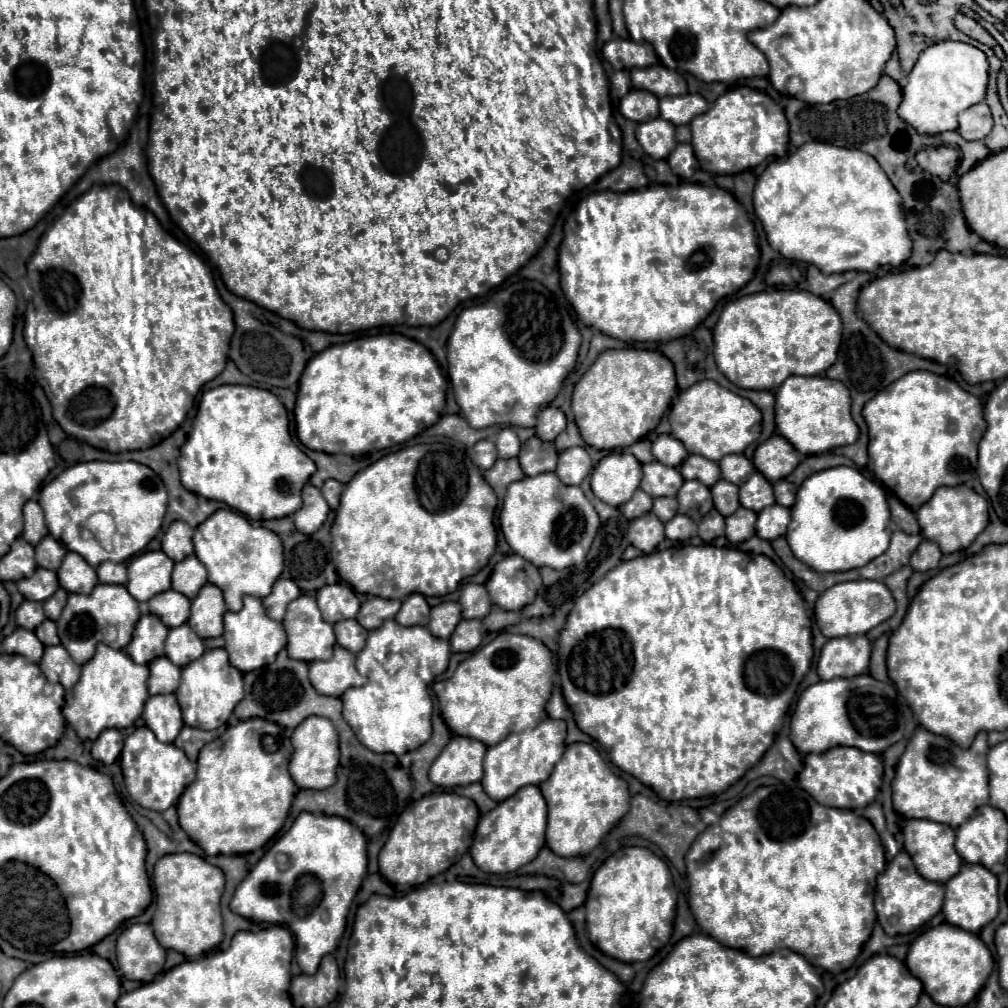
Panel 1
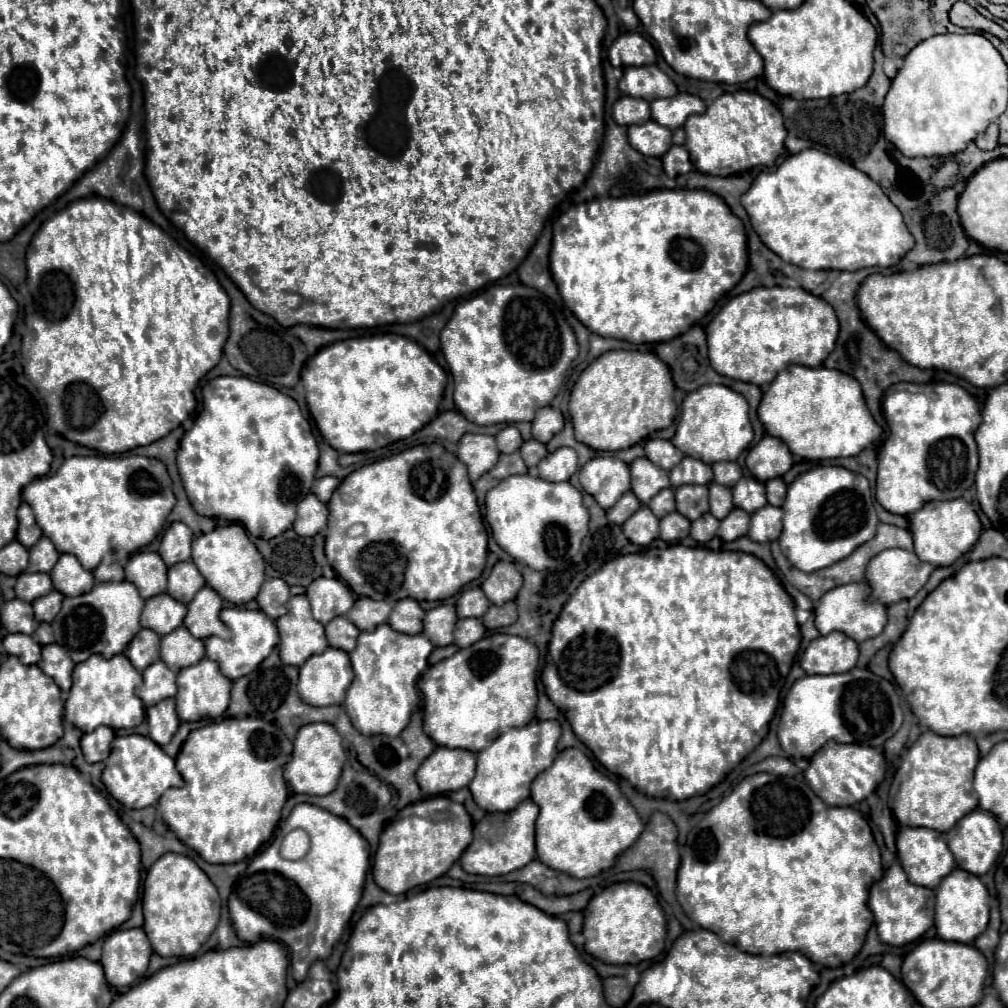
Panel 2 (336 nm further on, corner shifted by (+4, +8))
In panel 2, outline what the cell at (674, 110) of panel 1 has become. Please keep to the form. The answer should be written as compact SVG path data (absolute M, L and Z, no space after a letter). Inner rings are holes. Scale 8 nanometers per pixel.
M676 94L672 98L658 98L650 104L652 120L668 126L670 130L682 128L686 118L692 114L702 114L706 110L704 100L694 94Z

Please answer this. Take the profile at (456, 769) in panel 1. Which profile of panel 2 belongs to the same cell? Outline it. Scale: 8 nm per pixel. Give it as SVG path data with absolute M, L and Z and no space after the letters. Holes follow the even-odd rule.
M436 748L416 770L416 782L424 794L438 796L468 786L474 778L476 754L460 748Z

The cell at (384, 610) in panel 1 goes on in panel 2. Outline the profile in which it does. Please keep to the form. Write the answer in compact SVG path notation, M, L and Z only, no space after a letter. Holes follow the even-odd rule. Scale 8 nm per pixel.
M358 598L352 610L346 614L358 630L374 630L376 626L384 624L392 612L392 604L376 602L372 598Z

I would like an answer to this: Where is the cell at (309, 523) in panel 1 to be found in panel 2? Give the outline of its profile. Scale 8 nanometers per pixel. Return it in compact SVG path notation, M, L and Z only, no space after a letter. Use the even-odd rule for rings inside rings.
M308 494L298 504L298 516L294 522L294 532L298 536L316 536L326 528L328 508L314 494Z

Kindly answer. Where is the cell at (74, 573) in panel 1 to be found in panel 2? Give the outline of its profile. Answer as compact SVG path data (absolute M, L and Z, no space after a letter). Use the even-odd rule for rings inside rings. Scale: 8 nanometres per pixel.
M62 554L56 566L50 572L52 584L58 592L64 596L76 596L76 594L86 594L94 586L94 576L92 572L84 570L80 562L72 554Z

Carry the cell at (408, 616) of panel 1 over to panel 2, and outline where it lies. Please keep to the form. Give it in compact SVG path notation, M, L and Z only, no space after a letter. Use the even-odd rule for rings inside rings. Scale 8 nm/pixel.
M404 598L394 604L388 624L402 634L420 634L422 620L424 620L424 610L420 608L420 604L412 598Z

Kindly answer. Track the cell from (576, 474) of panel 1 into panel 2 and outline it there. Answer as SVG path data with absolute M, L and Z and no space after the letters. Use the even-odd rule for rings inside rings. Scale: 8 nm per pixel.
M560 448L548 454L538 466L536 472L542 480L564 482L578 470L578 456L572 448Z

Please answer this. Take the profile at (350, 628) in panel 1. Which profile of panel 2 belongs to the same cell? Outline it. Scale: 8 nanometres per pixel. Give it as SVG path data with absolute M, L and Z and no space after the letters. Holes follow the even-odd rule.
M346 616L334 618L332 622L326 624L326 638L328 638L328 644L330 644L332 648L338 648L338 650L352 652L354 646L356 646L358 634L360 634L360 630L358 630Z

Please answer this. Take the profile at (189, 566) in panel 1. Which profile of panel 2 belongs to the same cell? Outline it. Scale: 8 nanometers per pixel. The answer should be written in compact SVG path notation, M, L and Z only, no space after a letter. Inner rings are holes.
M192 560L168 568L168 594L182 604L188 604L204 584L202 574L196 570Z

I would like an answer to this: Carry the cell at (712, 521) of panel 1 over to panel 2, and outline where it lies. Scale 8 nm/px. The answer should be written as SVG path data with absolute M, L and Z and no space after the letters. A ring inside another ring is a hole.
M704 514L702 518L698 518L698 520L692 522L690 536L692 536L698 544L706 544L706 542L710 542L710 540L716 536L718 526L720 526L720 522L718 522L716 518L712 518L712 514Z

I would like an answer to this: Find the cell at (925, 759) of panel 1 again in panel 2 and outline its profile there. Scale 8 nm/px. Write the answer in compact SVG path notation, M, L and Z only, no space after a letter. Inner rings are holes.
M930 730L924 732L908 750L890 786L888 806L896 820L906 826L948 832L964 814L978 808L978 798L972 790L978 760L978 746L968 734L938 736Z

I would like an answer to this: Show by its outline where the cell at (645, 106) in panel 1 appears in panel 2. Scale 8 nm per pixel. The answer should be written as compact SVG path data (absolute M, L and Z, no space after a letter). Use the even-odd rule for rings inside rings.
M622 96L614 102L612 112L614 112L614 120L624 126L648 122L650 120L650 102L646 102L642 98Z

